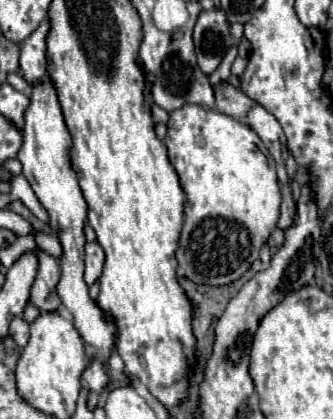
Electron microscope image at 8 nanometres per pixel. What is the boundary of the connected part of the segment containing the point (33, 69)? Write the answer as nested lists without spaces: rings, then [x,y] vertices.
[[[49,21],[41,23],[21,45],[19,67],[21,67],[23,79],[29,85],[43,83],[47,77],[47,47],[45,47],[47,31],[49,31]]]

